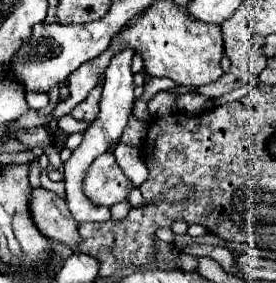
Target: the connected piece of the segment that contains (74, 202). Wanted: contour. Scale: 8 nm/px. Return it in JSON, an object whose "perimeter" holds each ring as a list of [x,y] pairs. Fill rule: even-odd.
{"perimeter":[[[125,47],[123,51],[119,51],[119,55],[115,55],[115,59],[111,59],[107,71],[105,71],[105,85],[103,85],[103,93],[101,93],[101,113],[99,117],[91,123],[91,127],[85,131],[81,145],[71,153],[69,161],[65,163],[65,193],[67,193],[67,207],[71,211],[71,215],[77,219],[78,223],[85,222],[103,222],[111,217],[110,208],[95,207],[85,195],[83,195],[83,179],[87,173],[87,167],[105,151],[111,149],[113,143],[119,141],[125,125],[127,125],[127,117],[133,111],[133,103],[135,103],[135,95],[133,95],[133,73],[131,73],[131,57],[133,51],[131,47]]]}

